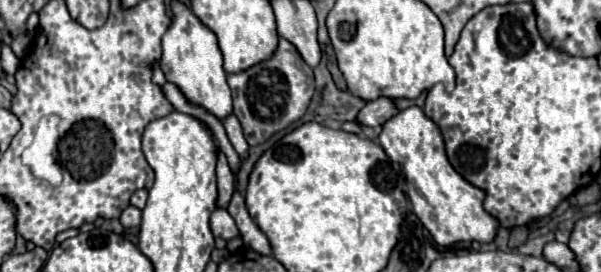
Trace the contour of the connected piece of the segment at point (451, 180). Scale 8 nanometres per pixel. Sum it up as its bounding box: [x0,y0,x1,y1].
[378,107,498,247]

